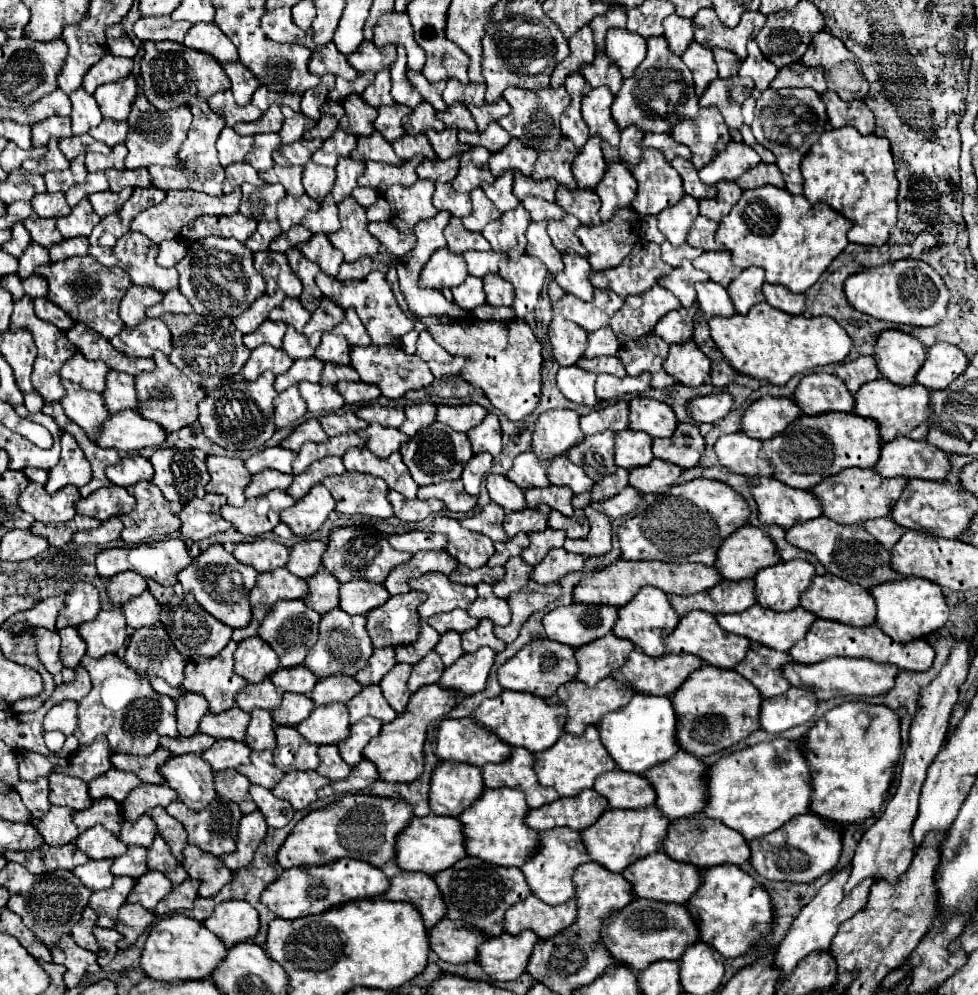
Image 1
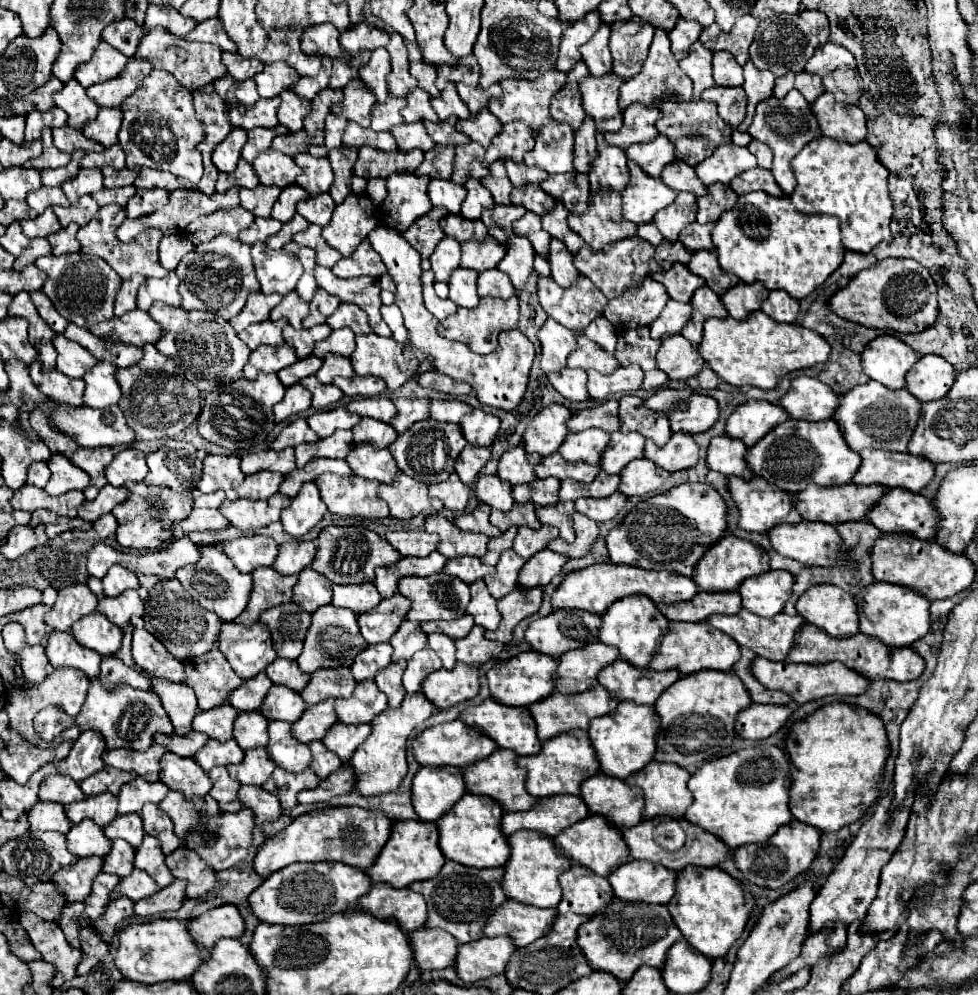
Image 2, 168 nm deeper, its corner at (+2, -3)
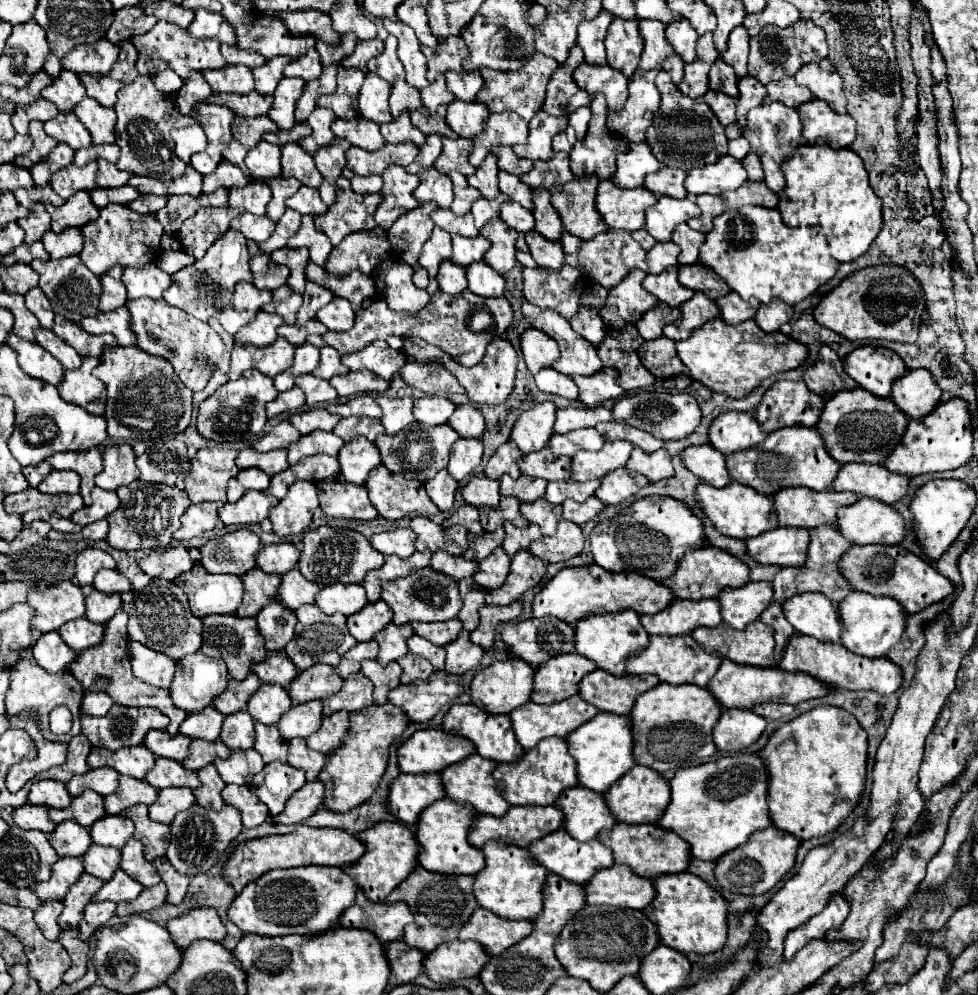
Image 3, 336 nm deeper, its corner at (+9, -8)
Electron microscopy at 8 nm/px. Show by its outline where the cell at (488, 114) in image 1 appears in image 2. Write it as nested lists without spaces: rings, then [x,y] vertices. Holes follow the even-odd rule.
[[[456,85],[458,87],[458,95],[460,99],[466,103],[466,107],[470,109],[472,115],[478,115],[482,109],[488,107],[490,103],[490,97],[502,97],[502,87],[500,85],[494,85],[494,87],[488,87],[488,89],[482,89],[482,87],[466,87],[466,85]]]

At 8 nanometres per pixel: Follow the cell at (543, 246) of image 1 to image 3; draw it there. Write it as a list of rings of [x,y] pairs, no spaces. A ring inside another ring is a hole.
[[[505,202],[501,206],[501,212],[499,212],[501,220],[513,228],[519,236],[517,236],[517,250],[523,250],[523,252],[529,252],[527,248],[527,242],[525,242],[525,234],[529,230],[533,230],[533,216],[527,208],[515,204],[515,202]]]

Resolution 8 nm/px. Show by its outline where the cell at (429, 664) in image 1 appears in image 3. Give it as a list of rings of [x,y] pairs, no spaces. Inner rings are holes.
[[[405,654],[403,658],[397,660],[399,666],[403,668],[403,676],[401,676],[401,684],[411,684],[415,680],[427,680],[433,674],[433,666],[417,654]]]

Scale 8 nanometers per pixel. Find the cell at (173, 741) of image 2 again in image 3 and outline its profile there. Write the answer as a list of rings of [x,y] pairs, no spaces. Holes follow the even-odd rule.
[[[149,730],[149,732],[145,734],[143,744],[145,744],[155,756],[183,762],[183,758],[185,758],[187,752],[189,752],[191,738],[187,738],[187,736],[183,736],[183,734],[169,736],[165,730]]]

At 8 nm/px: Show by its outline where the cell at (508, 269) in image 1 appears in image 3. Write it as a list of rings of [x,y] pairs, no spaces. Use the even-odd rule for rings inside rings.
[[[495,218],[481,228],[481,236],[491,242],[491,248],[483,260],[487,260],[487,264],[501,274],[509,272],[515,264],[515,230],[507,228],[501,218]]]

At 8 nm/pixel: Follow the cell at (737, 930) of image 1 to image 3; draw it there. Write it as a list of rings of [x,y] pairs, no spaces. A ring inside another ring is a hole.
[[[663,874],[653,882],[655,900],[643,910],[657,926],[661,944],[681,954],[711,954],[723,948],[727,940],[727,900],[695,874]]]

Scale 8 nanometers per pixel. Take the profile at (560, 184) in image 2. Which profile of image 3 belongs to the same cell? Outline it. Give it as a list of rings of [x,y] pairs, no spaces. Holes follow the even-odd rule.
[[[553,152],[549,160],[533,162],[531,172],[521,176],[521,180],[531,188],[561,188],[567,180],[573,180],[573,172],[569,168],[569,156],[565,152]]]

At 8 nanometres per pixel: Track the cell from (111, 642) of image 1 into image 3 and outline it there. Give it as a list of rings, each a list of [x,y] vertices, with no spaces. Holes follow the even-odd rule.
[[[77,618],[63,624],[59,628],[59,634],[69,648],[73,648],[75,652],[81,652],[83,648],[91,648],[99,644],[99,640],[103,640],[103,626],[87,618]]]

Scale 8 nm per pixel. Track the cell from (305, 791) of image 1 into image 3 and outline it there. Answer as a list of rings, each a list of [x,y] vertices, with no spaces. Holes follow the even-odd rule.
[[[271,762],[251,780],[251,790],[267,804],[271,816],[283,812],[287,796],[305,784],[305,772],[283,762]]]

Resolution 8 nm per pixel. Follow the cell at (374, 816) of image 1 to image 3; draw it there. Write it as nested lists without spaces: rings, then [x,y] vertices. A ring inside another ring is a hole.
[[[301,824],[291,834],[285,834],[285,836],[267,836],[267,838],[255,838],[255,840],[237,844],[233,854],[225,862],[223,878],[227,878],[227,884],[231,884],[235,892],[241,892],[249,882],[257,880],[259,876],[275,868],[343,866],[343,864],[351,864],[359,860],[363,852],[365,852],[363,844],[359,844],[359,840],[347,832],[339,832],[337,828],[311,828]]]

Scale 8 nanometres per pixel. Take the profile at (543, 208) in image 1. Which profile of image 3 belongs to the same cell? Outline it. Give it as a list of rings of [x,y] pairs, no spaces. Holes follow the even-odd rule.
[[[499,172],[499,190],[507,194],[511,200],[519,202],[523,208],[531,210],[531,188],[527,188],[527,184],[523,184],[519,176]]]

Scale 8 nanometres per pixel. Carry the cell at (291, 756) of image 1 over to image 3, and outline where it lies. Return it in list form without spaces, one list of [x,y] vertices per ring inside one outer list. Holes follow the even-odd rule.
[[[255,722],[255,750],[263,756],[263,762],[287,762],[287,740],[283,740],[275,726]]]

